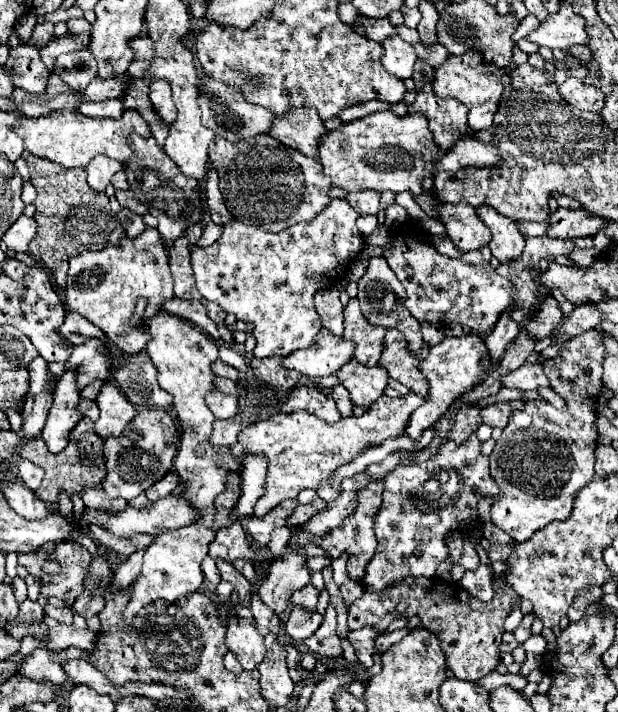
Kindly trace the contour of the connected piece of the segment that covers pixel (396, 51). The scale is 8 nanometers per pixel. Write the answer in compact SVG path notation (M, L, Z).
M390 36L382 42L384 48L384 56L382 56L382 66L398 76L400 80L410 78L412 76L412 68L416 62L416 52L414 46L410 46L408 42L404 42L400 36Z

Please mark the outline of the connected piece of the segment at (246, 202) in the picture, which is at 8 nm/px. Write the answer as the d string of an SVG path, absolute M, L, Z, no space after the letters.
M268 134L240 142L214 136L210 144L210 162L220 176L220 192L226 208L236 220L248 226L278 232L316 218L330 202L330 184L328 176L322 174L320 162L272 140Z

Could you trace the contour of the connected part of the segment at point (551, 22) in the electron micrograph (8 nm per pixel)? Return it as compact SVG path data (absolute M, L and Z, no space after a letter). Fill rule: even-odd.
M560 4L560 10L552 16L548 16L534 32L526 36L530 42L536 42L538 46L546 48L568 48L574 44L584 44L586 32L584 32L584 18L578 16L570 4Z

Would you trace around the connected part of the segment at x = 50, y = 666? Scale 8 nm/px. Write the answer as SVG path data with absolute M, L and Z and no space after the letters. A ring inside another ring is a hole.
M70 646L64 652L52 654L48 650L34 650L32 654L26 656L26 660L22 662L22 668L18 670L24 676L32 676L32 680L56 680L56 684L64 684L66 682L66 672L62 668L64 662L80 658L84 650Z

